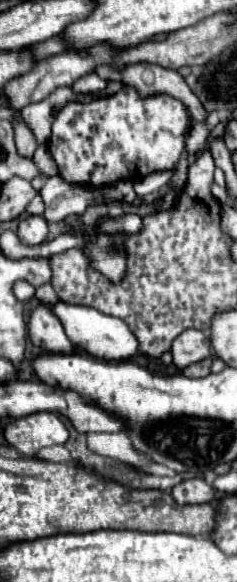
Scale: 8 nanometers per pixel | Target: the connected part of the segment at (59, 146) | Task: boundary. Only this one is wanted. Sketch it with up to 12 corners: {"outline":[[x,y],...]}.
{"outline":[[134,87],[68,103],[48,149],[68,183],[174,169],[182,101]]}

